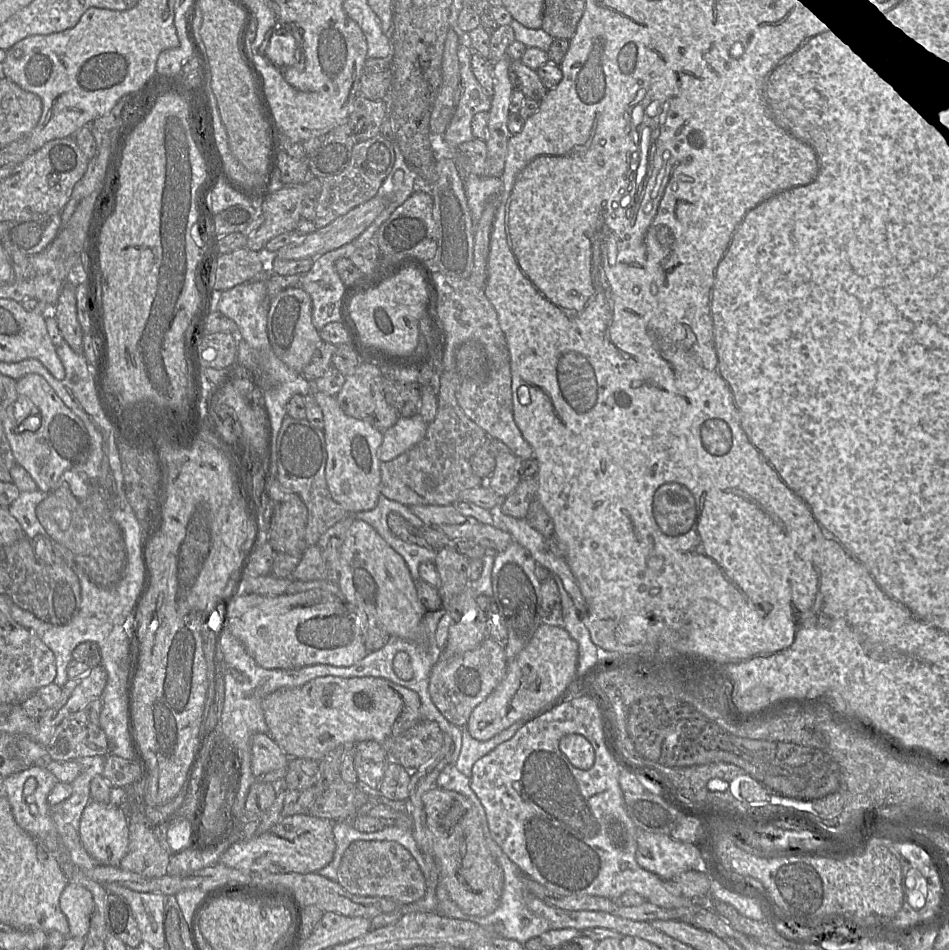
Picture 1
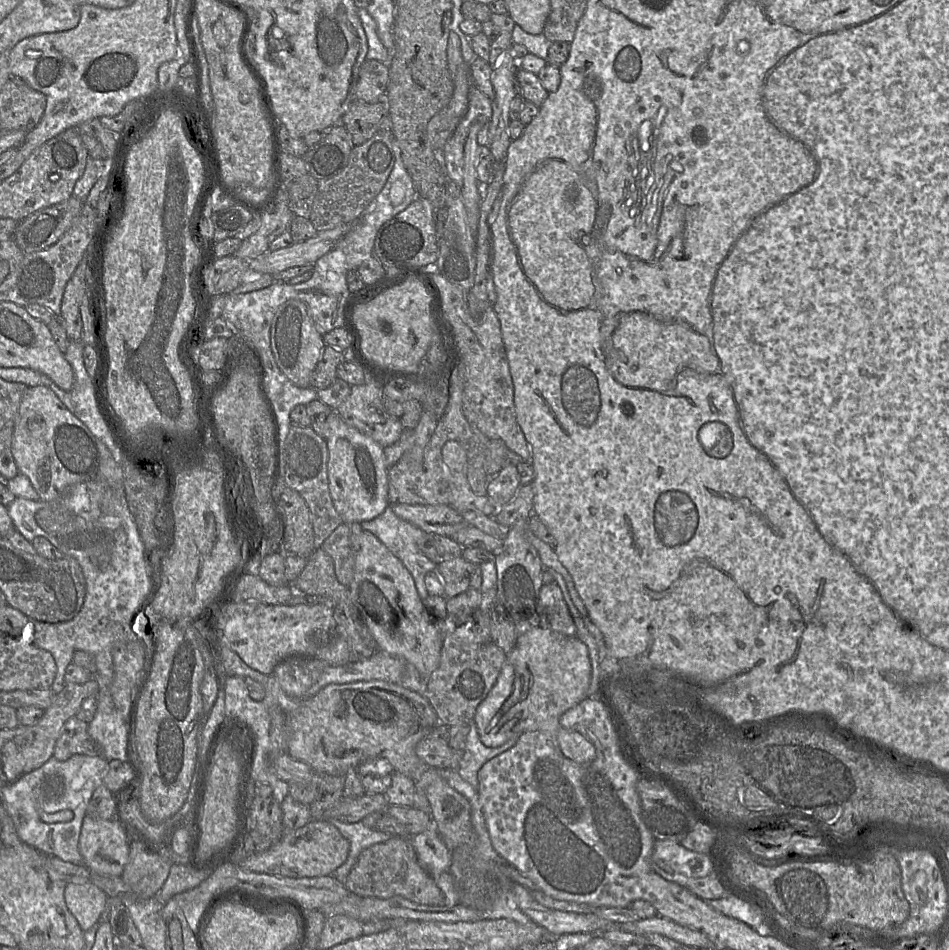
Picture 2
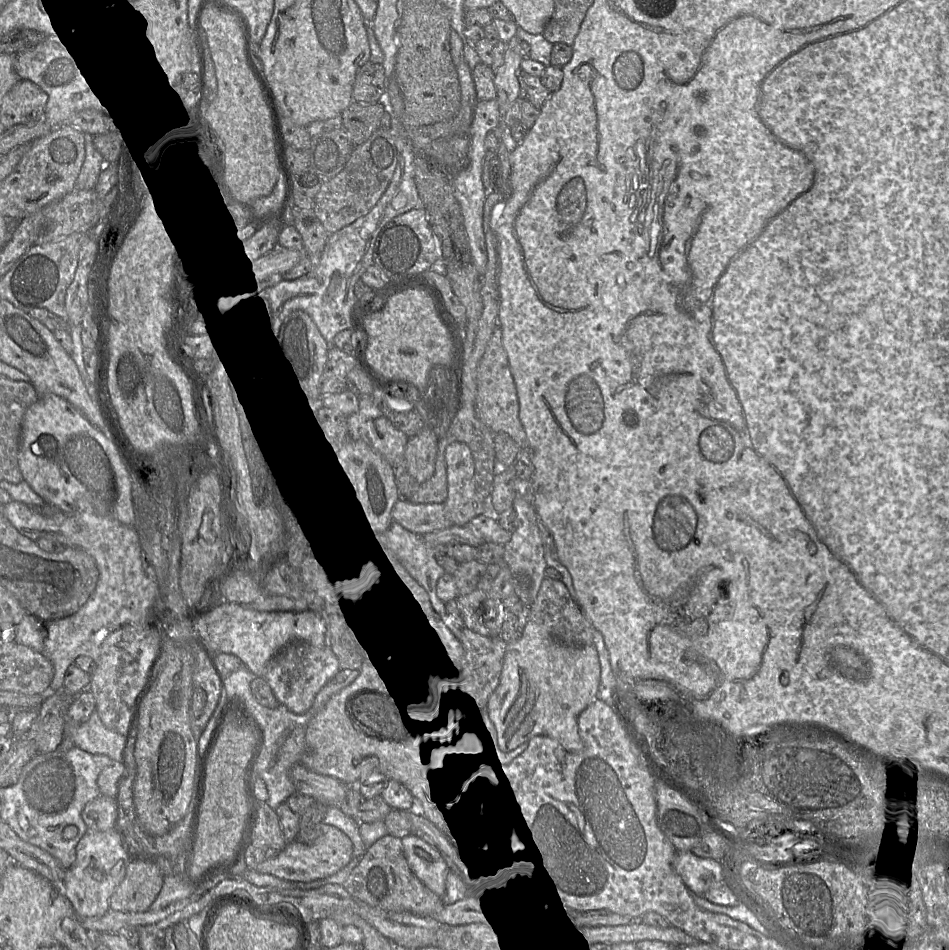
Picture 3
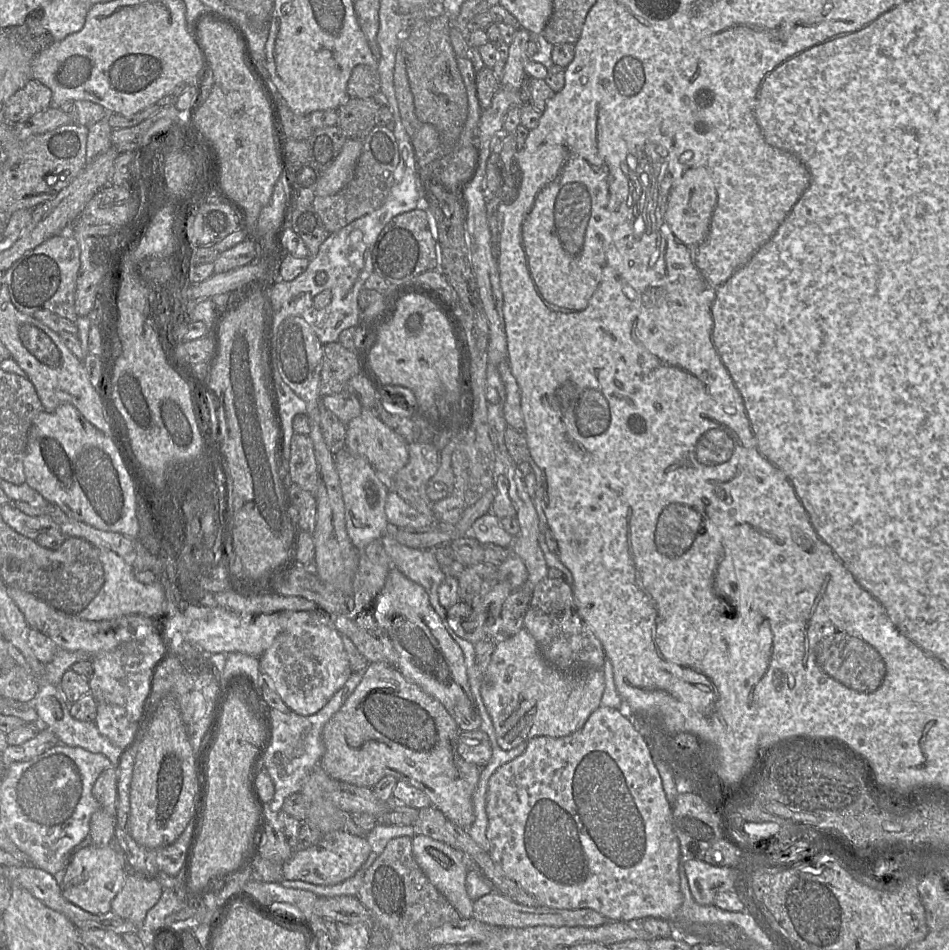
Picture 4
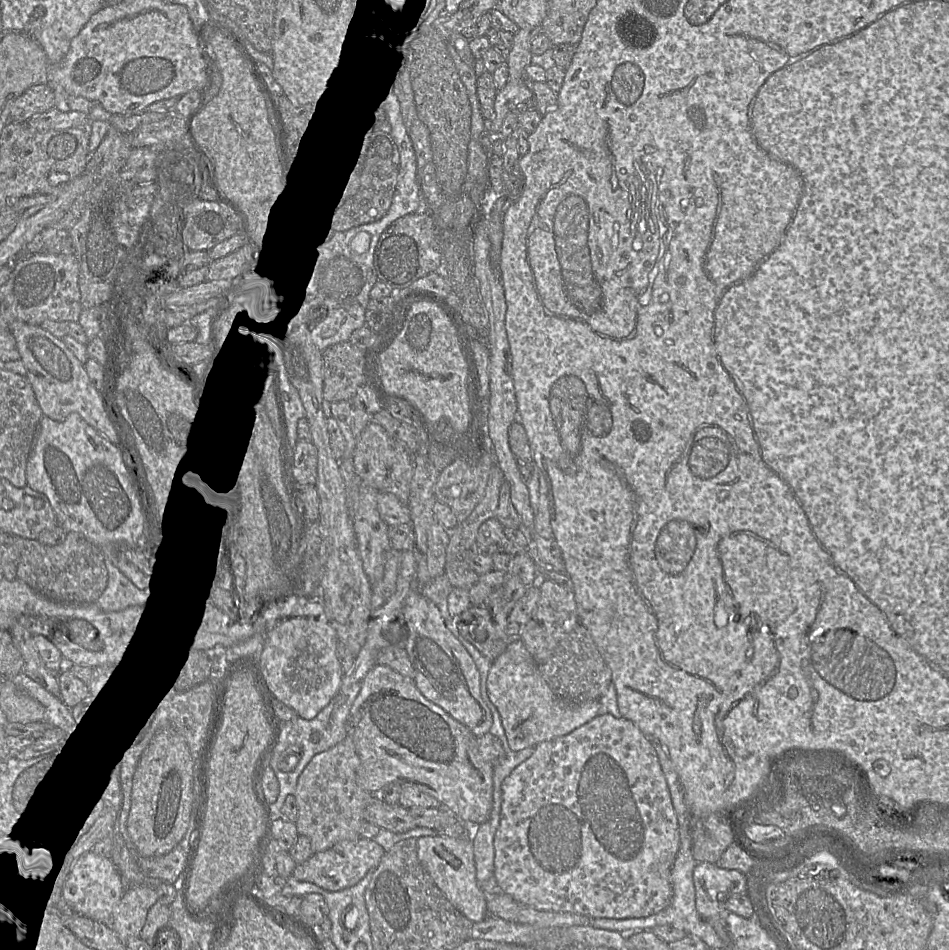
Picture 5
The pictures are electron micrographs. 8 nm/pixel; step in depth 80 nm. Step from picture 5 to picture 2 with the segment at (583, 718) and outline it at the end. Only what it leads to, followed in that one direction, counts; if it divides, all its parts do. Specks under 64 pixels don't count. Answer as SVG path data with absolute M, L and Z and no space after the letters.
M535 624L520 633L496 683L477 707L473 721L481 742L499 747L513 736L525 732L545 731L556 736L568 759L585 764L595 758L594 746L579 732L560 725L561 716L588 696L591 661L587 646L576 636L567 636Z

